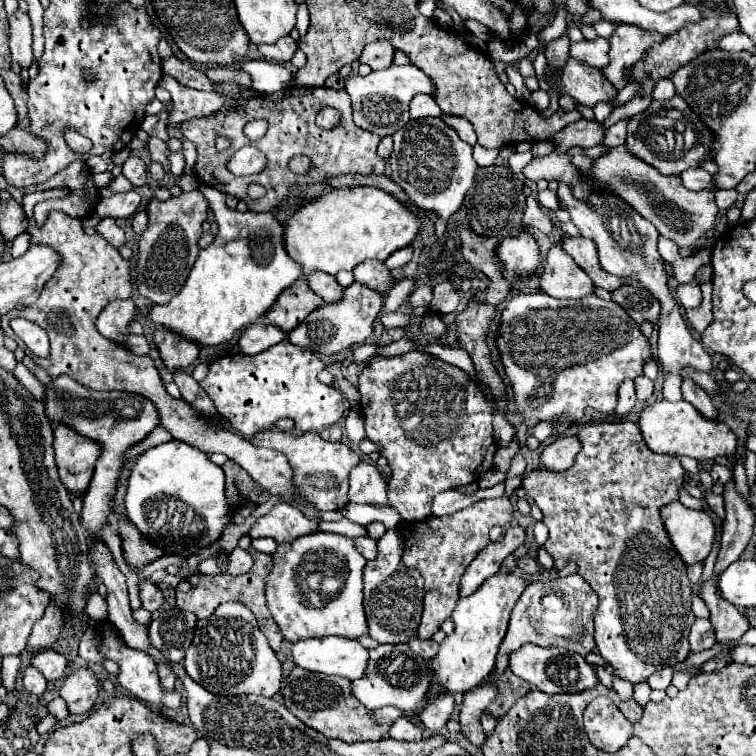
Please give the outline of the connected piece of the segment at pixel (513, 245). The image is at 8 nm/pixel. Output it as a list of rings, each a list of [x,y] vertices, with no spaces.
[[[523,233],[521,237],[503,239],[497,247],[497,255],[505,265],[505,277],[513,283],[519,275],[533,273],[539,265],[539,251],[533,235]]]

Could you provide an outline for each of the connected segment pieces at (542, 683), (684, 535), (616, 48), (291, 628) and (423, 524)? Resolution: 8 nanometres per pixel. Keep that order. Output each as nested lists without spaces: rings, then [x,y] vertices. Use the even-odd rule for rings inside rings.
[[[527,645],[515,651],[509,659],[509,669],[525,679],[533,689],[539,689],[547,695],[557,695],[557,693],[583,693],[585,689],[593,689],[599,685],[599,679],[595,675],[595,669],[581,657],[571,651],[563,651],[559,647],[535,647]]]
[[[673,501],[661,507],[661,519],[673,549],[685,565],[705,561],[715,537],[713,519],[707,511],[693,511]]]
[[[621,23],[617,27],[613,37],[609,39],[611,63],[607,69],[603,69],[603,75],[607,75],[607,79],[615,83],[617,89],[623,89],[629,83],[633,75],[631,67],[645,57],[647,49],[651,49],[655,39],[653,35],[655,35],[653,31],[643,31],[629,23]]]
[[[315,531],[291,543],[277,545],[273,553],[273,571],[265,581],[265,595],[281,635],[291,643],[327,635],[349,639],[367,635],[367,619],[361,603],[361,575],[365,563],[367,559],[355,551],[353,539],[335,533]]]
[[[507,495],[485,499],[465,507],[447,517],[427,517],[415,523],[401,523],[397,527],[403,537],[403,563],[415,567],[425,579],[425,603],[423,603],[423,619],[419,625],[419,637],[431,639],[431,635],[441,627],[441,623],[451,617],[457,601],[459,601],[459,579],[471,559],[489,543],[489,529],[499,525],[507,525],[513,519],[511,501]]]

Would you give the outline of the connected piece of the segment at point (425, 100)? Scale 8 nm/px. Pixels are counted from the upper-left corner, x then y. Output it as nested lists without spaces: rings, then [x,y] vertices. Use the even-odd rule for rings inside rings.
[[[415,95],[415,99],[409,105],[409,113],[411,119],[419,119],[419,117],[441,117],[441,109],[435,103],[435,99],[431,95]]]

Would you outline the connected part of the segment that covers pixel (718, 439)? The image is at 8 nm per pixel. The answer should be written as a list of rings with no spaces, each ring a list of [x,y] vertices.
[[[657,401],[653,407],[643,409],[639,419],[639,429],[651,451],[665,455],[687,455],[697,459],[699,465],[707,461],[717,461],[717,457],[731,457],[737,453],[735,431],[723,421],[703,417],[687,401],[677,401],[677,403]]]

